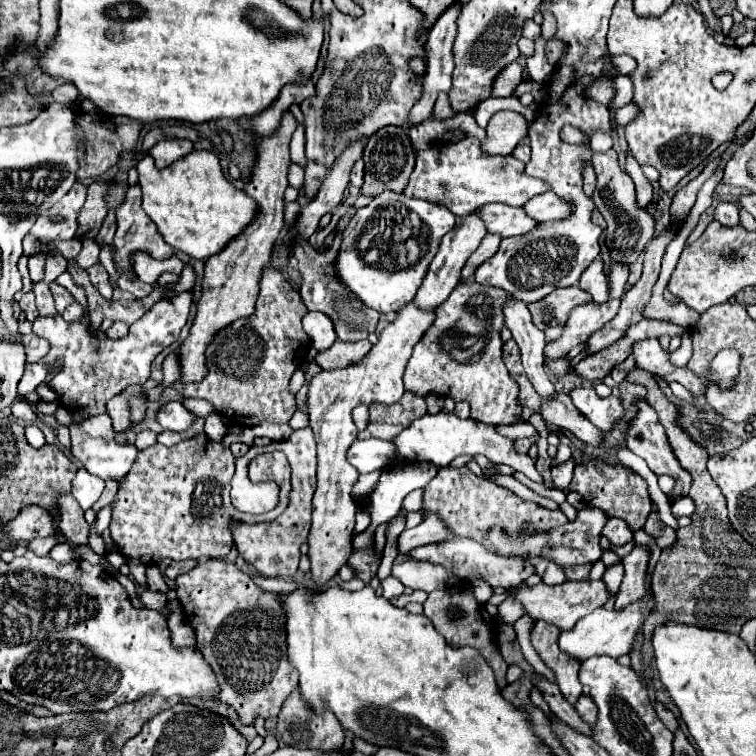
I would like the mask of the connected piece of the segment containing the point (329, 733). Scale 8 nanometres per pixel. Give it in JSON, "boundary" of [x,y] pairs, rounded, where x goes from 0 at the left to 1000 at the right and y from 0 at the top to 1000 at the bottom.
{"boundary":[[[394,911],[373,933],[373,940],[368,946],[368,959],[365,959],[365,975],[376,985],[384,985],[384,988],[392,988],[392,991],[418,991],[418,993],[426,993],[426,996],[450,993],[452,985],[455,985],[455,964],[447,956],[447,951],[442,948],[442,943],[434,940],[429,946],[415,946],[399,930],[399,925],[394,919]]]}

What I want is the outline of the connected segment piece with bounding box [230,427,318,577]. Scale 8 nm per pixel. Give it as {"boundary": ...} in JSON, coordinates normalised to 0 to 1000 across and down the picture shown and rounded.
{"boundary":[[[392,567],[386,575],[370,586],[357,586],[352,591],[333,589],[331,597],[312,607],[312,612],[331,612],[339,602],[365,597],[370,594],[376,602],[384,602],[384,618],[386,618],[386,649],[384,649],[384,665],[378,676],[370,681],[370,692],[323,692],[323,689],[307,689],[304,702],[310,721],[315,724],[323,742],[333,745],[347,761],[365,763],[365,761],[389,761],[394,753],[394,737],[397,737],[397,721],[405,716],[410,702],[410,676],[413,676],[413,655],[415,655],[415,639],[418,639],[418,583],[413,567]]]}

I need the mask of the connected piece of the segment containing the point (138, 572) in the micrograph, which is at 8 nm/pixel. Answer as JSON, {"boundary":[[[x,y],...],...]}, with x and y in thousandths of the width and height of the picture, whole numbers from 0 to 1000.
{"boundary":[[[169,742],[169,747],[172,747],[172,761],[177,763],[180,774],[183,774],[185,779],[196,779],[193,761],[190,761],[190,753],[193,753],[193,747],[190,747],[190,745],[183,745],[183,742]]]}

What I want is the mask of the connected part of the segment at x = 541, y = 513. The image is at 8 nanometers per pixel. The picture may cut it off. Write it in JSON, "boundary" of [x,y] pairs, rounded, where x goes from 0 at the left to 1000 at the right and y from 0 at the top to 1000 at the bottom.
{"boundary":[[[619,618],[579,620],[577,631],[561,644],[558,679],[579,681],[601,708],[622,710],[622,713],[638,718],[643,724],[643,729],[653,731],[653,734],[659,734],[659,731],[653,729],[653,724],[646,716],[648,700],[653,694],[659,694],[664,700],[675,700],[675,697],[688,697],[690,689],[701,689],[712,697],[733,697],[733,689],[730,689],[733,679],[728,673],[720,673],[709,665],[690,663],[677,649],[646,636],[644,632],[630,631]]]}

